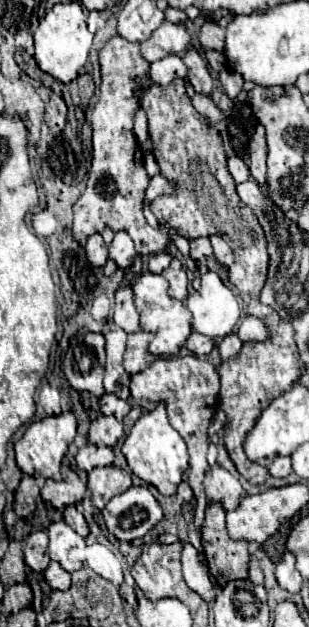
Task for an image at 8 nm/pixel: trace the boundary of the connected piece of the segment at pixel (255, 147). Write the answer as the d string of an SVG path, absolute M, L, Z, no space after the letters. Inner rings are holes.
M258 124L252 139L250 139L250 175L254 181L264 187L266 183L266 139L264 139L264 127Z

